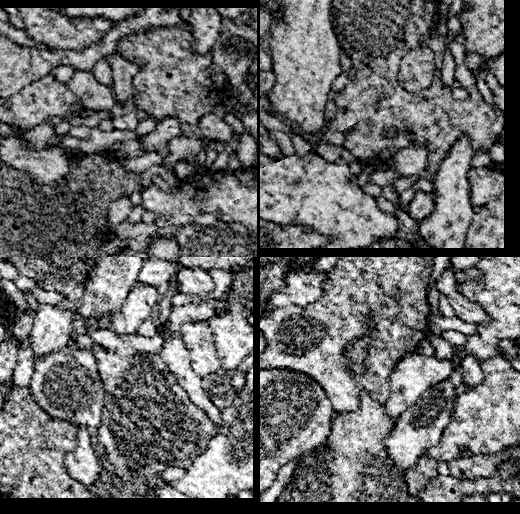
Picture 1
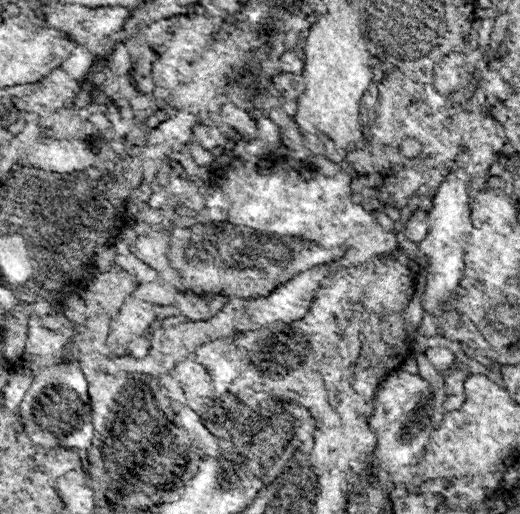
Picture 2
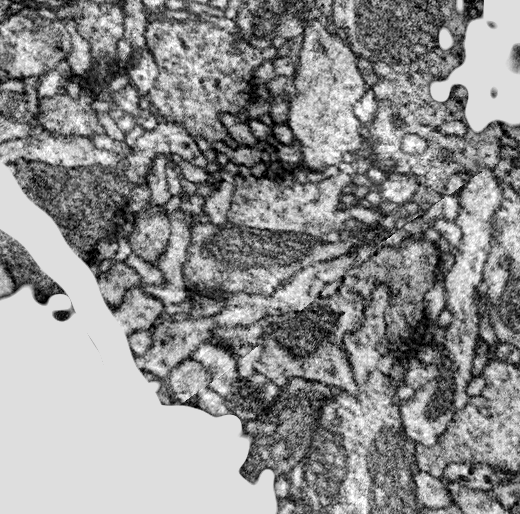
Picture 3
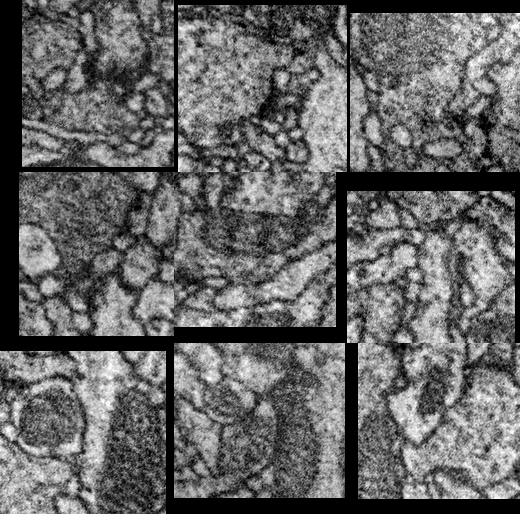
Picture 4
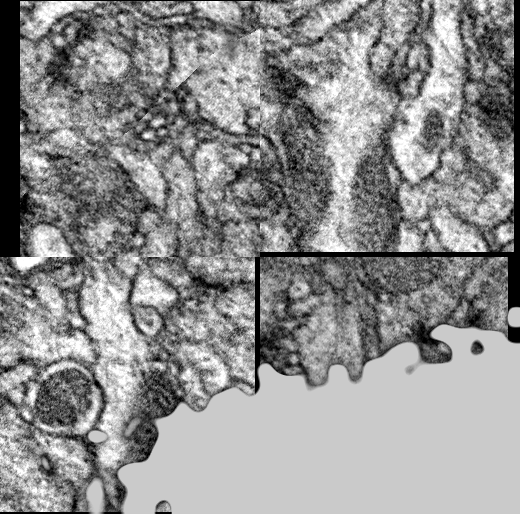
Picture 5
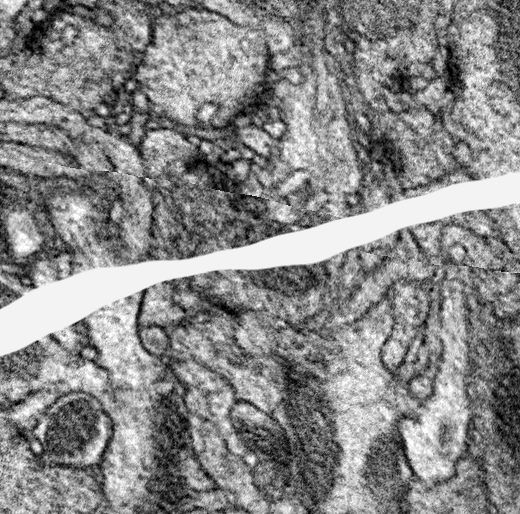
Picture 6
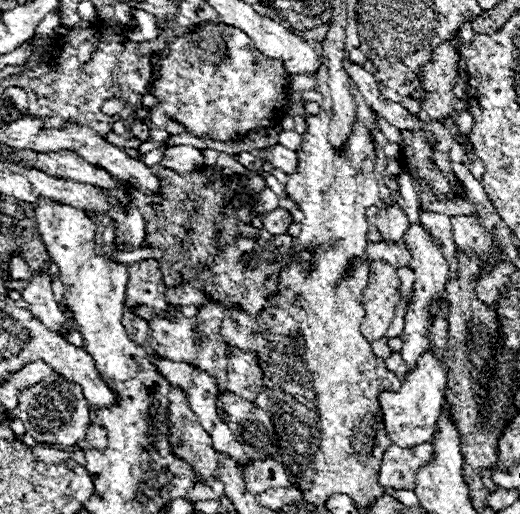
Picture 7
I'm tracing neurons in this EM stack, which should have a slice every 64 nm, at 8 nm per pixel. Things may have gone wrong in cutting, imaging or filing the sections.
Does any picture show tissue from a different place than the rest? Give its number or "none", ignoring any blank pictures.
none

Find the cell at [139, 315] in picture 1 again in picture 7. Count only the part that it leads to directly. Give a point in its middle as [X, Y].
[145, 287]

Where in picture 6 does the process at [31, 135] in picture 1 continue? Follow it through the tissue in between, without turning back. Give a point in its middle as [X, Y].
[77, 75]

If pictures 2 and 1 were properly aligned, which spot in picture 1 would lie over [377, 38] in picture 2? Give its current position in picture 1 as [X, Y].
[344, 34]

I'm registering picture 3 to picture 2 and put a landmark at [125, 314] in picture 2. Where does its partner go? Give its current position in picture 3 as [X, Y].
[126, 312]

